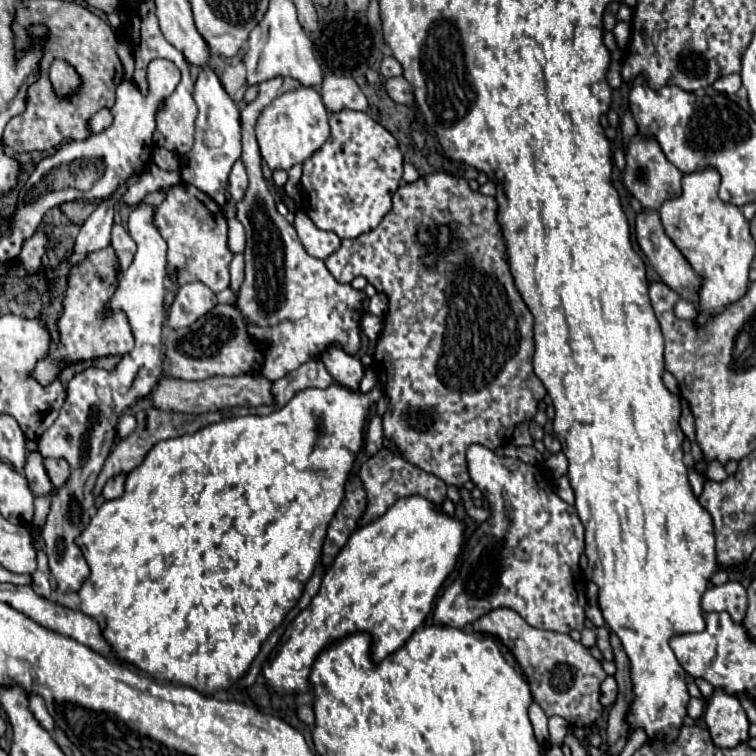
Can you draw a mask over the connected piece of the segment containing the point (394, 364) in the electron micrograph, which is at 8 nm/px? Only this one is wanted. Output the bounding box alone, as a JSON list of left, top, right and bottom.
[326,172,546,490]

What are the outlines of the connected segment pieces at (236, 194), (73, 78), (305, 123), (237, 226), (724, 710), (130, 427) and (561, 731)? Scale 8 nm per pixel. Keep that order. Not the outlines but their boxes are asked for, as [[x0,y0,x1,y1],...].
[[230,160,248,202],[50,60,82,98],[256,88,330,170],[228,218,244,254],[704,690,748,748],[116,414,136,438],[548,716,570,744]]

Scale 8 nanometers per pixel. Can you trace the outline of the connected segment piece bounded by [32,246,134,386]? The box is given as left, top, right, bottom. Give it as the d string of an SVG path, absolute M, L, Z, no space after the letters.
M112 246L94 252L78 264L76 268L70 270L68 274L68 288L66 288L66 298L64 298L64 314L58 320L60 326L60 344L52 342L48 358L37 362L32 377L42 384L48 386L60 372L60 362L78 362L78 360L92 360L100 356L122 356L128 354L134 348L134 338L130 334L128 322L124 314L104 314L104 302L110 300L112 292L118 286L118 264L116 264L116 254Z

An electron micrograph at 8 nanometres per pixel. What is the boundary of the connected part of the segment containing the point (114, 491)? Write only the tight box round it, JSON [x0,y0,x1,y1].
[102,474,126,500]

